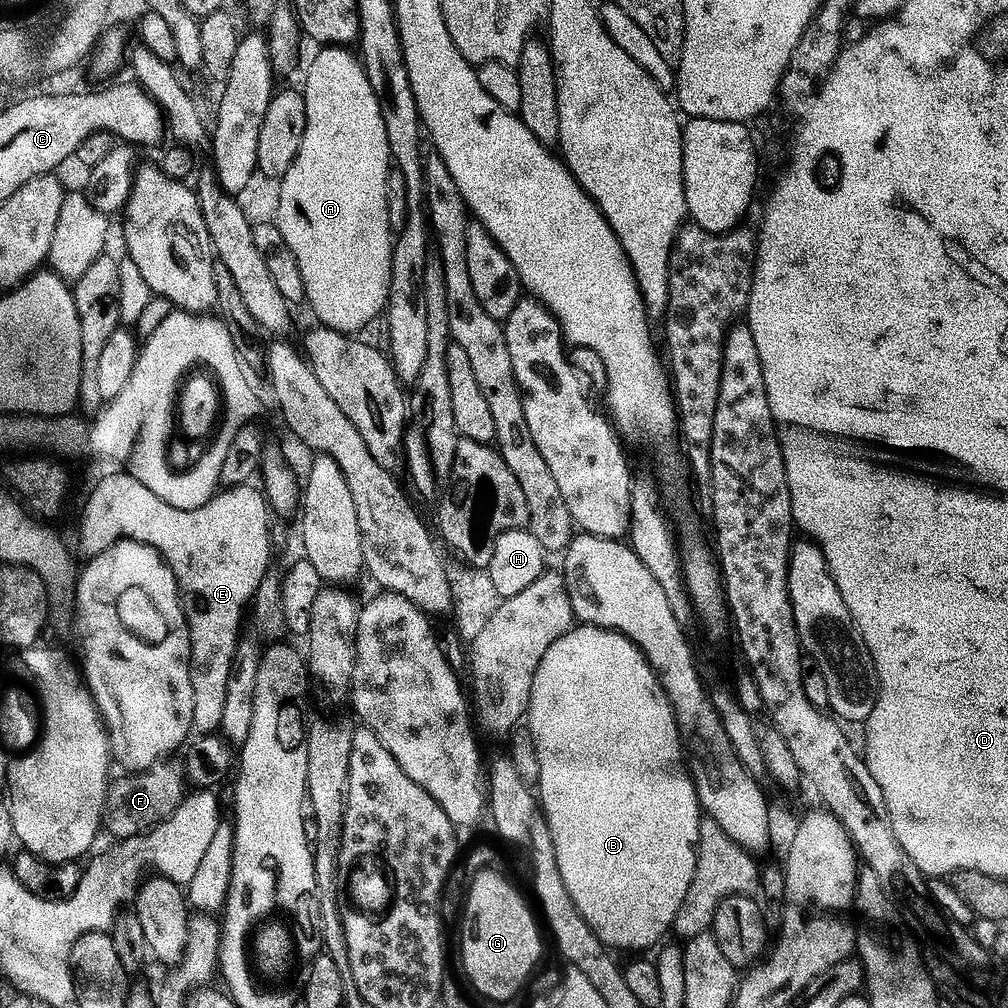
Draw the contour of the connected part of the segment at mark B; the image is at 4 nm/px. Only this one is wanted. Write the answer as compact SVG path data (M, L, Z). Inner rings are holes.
M576 626L546 650L546 658L538 666L538 674L532 687L532 701L526 717L527 727L532 730L532 737L538 750L538 766L540 782L538 799L544 816L554 838L556 861L562 870L562 882L566 882L566 890L570 890L570 898L574 898L574 906L586 918L586 922L594 930L594 934L609 949L621 948L624 952L640 954L643 948L652 948L664 935L673 931L676 916L686 901L687 890L694 882L697 844L702 821L700 799L696 793L696 784L692 781L692 773L686 763L686 749L680 739L680 727L676 721L676 712L672 709L672 701L664 693L660 678L653 672L643 652L620 632L610 632L606 628Z

